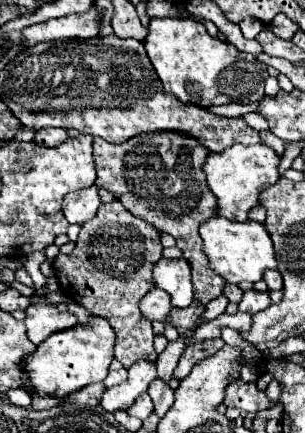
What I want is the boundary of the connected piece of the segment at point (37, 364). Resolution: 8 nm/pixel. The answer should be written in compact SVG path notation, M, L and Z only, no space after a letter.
M93 317L87 327L77 325L75 329L55 333L55 337L47 337L43 345L35 349L35 353L23 357L21 369L27 371L29 381L33 387L25 387L29 393L35 393L39 397L67 397L85 385L103 381L107 377L109 365L113 361L113 345L115 345L115 333L107 327L107 321L101 321L101 317Z

